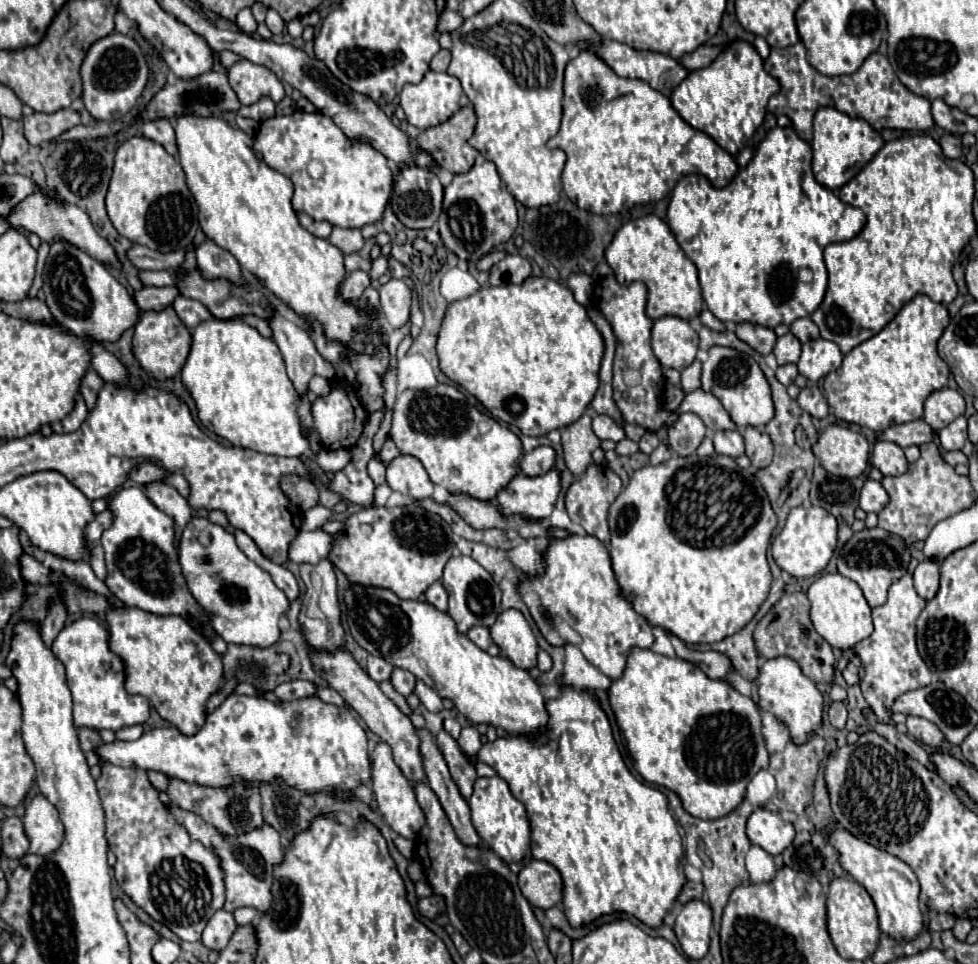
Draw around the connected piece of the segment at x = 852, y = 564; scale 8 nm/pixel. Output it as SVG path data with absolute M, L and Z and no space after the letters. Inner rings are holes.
M865 528L863 532L853 534L853 538L837 554L839 574L855 580L861 586L871 608L883 606L887 602L889 586L907 572L909 562L911 562L911 554L907 550L905 540L901 536L885 532L881 528L873 528L873 530Z

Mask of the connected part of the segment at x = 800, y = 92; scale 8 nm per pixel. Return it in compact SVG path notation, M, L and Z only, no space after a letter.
M797 42L787 48L773 48L769 60L765 60L765 70L777 78L779 92L771 96L767 110L773 114L785 114L793 120L795 132L811 142L813 138L813 114L821 106L835 106L841 112L867 120L875 130L899 128L899 130L929 130L935 122L931 116L931 102L923 96L909 92L901 80L895 76L889 60L881 52L873 52L857 72L849 76L823 76L805 60L805 46Z

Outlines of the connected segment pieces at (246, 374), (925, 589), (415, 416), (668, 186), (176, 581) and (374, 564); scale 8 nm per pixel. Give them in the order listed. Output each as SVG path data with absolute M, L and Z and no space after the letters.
M209 318L191 334L193 344L181 376L197 404L201 422L239 448L273 456L301 456L307 452L309 440L297 416L297 392L285 372L277 344L241 318Z
M933 560L919 562L915 570L915 590L921 598L931 600L939 590L939 564Z
M437 384L431 392L421 390L405 390L397 396L393 410L393 426L389 436L393 436L401 454L411 454L421 460L433 484L447 488L449 492L465 492L469 496L477 496L479 500L491 500L499 494L505 484L519 472L519 460L523 456L521 440L505 426L475 406L471 406L463 392L453 386Z
M581 50L567 62L565 68L565 96L561 130L547 146L561 148L567 154L563 170L563 190L579 208L593 214L617 214L621 208L657 202L675 188L679 178L687 174L703 174L713 186L723 188L737 172L735 158L725 152L709 134L691 128L671 106L669 98L653 90L645 80L631 80L617 76L597 52Z
M129 486L117 490L107 508L113 514L111 526L101 536L101 546L105 550L107 562L107 588L127 606L137 606L153 614L193 614L205 628L205 636L215 636L215 632L205 624L207 616L201 612L193 596L185 586L181 576L181 566L177 564L177 548L173 542L173 520L165 516L139 486Z
M421 504L399 508L371 506L351 514L345 528L335 536L329 560L355 584L389 588L403 600L417 600L441 578L445 562L453 554L451 526Z

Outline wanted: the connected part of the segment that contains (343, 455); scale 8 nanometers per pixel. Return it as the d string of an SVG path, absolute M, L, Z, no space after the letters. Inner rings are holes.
M321 448L315 454L315 462L319 462L319 466L325 472L339 472L341 468L345 468L351 462L351 452L347 448L339 448L339 450Z

